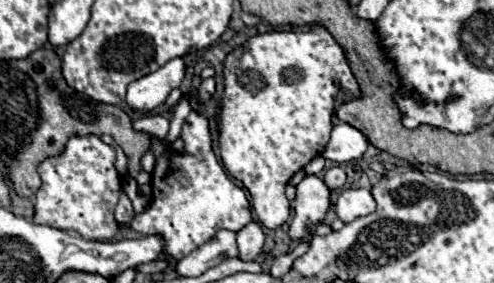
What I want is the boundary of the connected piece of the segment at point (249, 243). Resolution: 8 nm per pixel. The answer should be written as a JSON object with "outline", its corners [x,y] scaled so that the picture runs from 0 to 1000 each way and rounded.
{"outline":[[[504,788],[504,802],[492,802],[480,823],[480,880],[488,922],[512,922],[536,859],[536,830],[520,788]]]}

